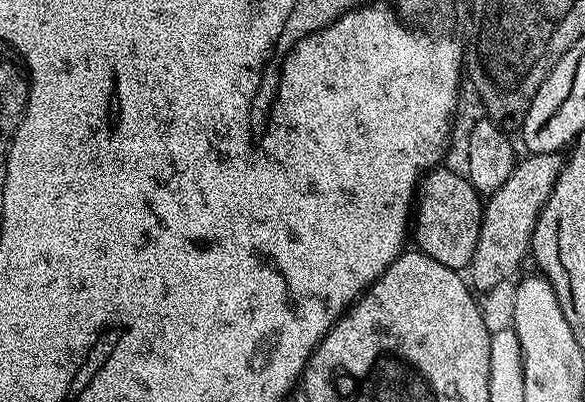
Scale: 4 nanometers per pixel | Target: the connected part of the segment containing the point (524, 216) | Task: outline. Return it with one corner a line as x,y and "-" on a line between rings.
562,153
526,155
515,164
512,175
496,192
485,198
482,206
480,239
468,266
468,275
473,288
485,293
508,279
515,278
526,255
531,252
530,240
548,195
560,175
564,164

